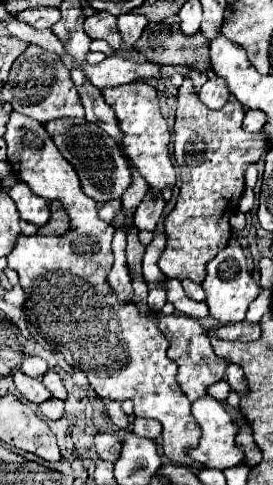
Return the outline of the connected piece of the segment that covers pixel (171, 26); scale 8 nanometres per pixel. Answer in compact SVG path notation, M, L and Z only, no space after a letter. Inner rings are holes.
M169 16L163 22L149 22L135 44L149 62L181 64L197 70L211 70L207 38L197 32L187 36L179 28L179 16Z

